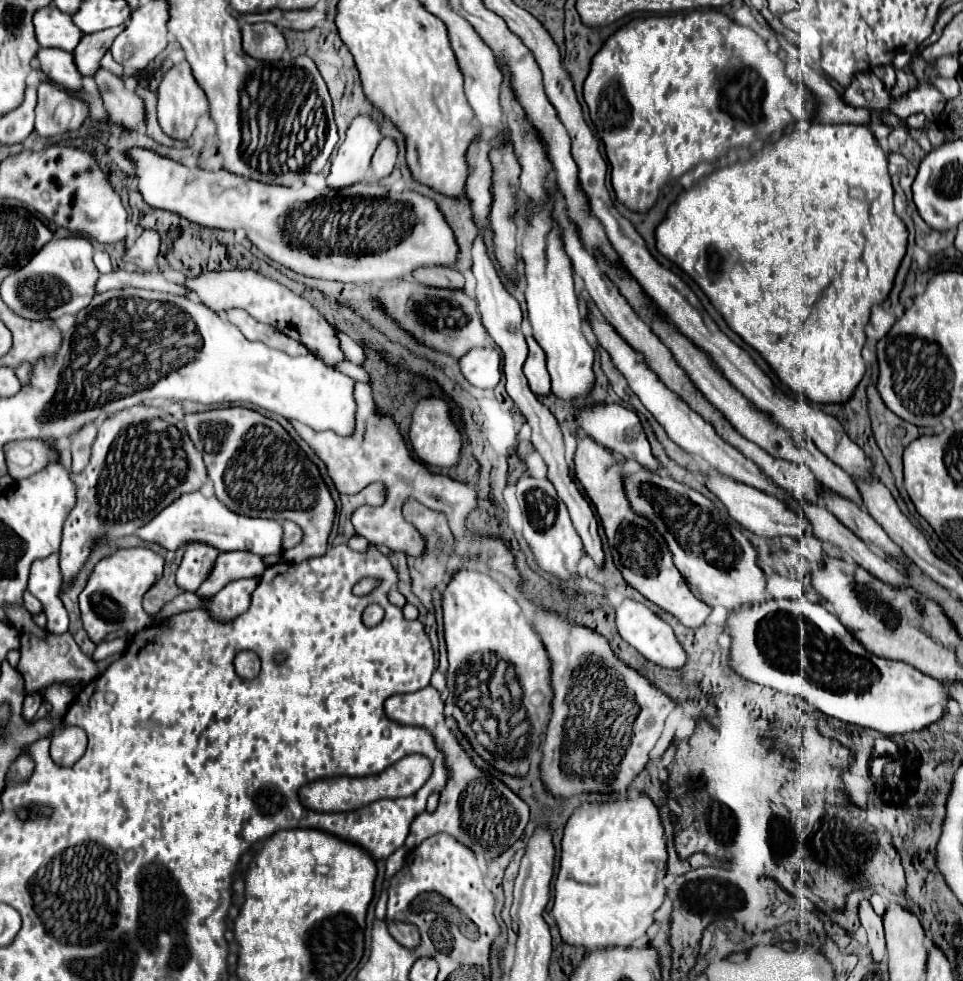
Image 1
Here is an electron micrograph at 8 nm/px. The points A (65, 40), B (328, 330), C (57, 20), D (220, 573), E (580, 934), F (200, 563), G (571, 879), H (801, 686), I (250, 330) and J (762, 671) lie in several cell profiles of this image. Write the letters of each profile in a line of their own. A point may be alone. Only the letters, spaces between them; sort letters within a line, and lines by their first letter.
A C
B
D
E G
F
H J
I

